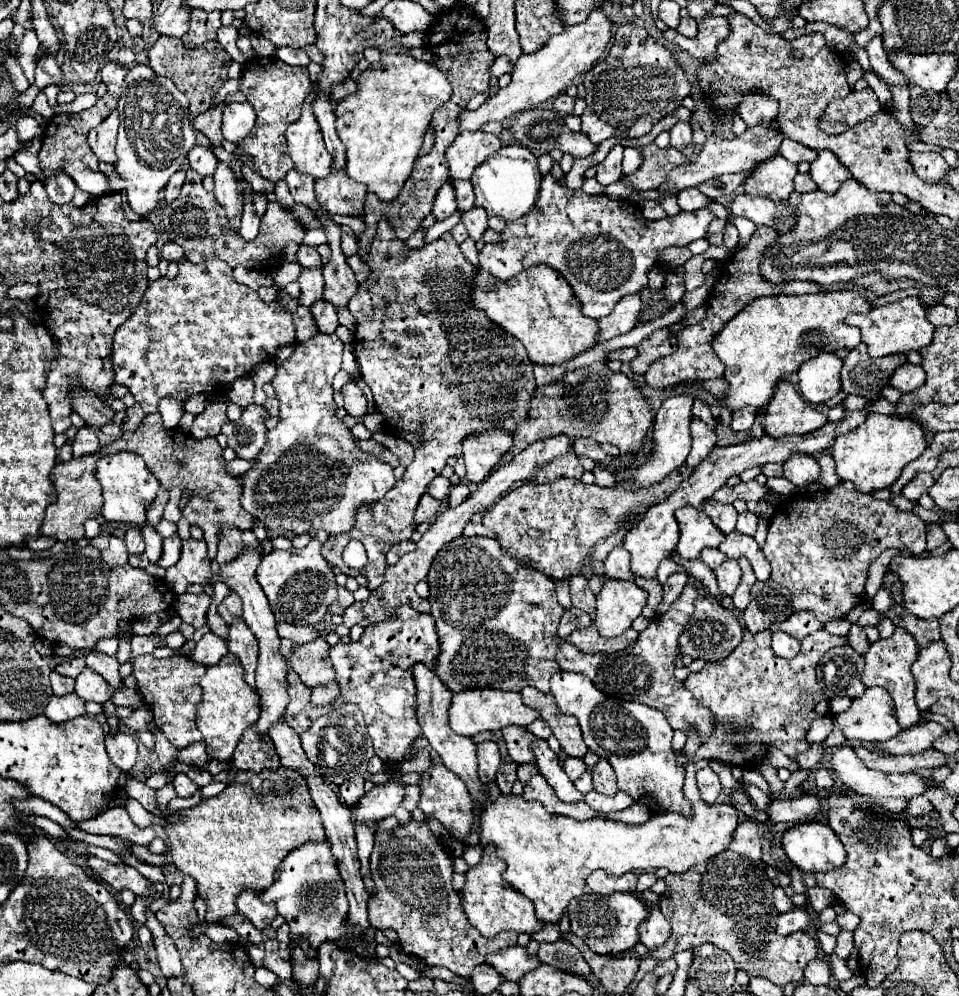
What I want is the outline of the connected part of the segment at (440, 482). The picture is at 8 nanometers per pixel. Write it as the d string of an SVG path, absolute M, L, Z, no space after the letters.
M436 476L432 482L430 482L430 486L428 486L428 494L430 496L434 496L436 500L444 500L446 496L448 496L448 492L450 492L450 480L448 478L444 478L444 476Z

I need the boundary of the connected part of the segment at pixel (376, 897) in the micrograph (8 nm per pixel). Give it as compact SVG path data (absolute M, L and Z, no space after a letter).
M410 820L406 826L392 830L378 828L370 872L376 886L368 902L370 924L380 930L396 930L400 948L410 956L422 958L426 966L444 966L468 980L472 968L484 964L492 952L516 946L516 932L500 932L496 938L484 938L468 924L460 894L452 888L454 860L426 822Z

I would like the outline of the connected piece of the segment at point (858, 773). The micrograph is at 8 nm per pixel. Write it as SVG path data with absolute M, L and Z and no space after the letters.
M840 746L832 752L830 770L836 774L836 780L840 784L860 794L882 798L912 798L924 792L924 782L916 772L884 774L878 770L870 770L850 746Z

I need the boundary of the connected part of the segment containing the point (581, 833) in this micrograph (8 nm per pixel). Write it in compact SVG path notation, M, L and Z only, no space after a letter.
M708 760L690 764L684 780L684 798L692 806L692 816L656 814L646 824L630 826L624 822L590 818L578 822L562 814L550 814L542 804L528 802L516 794L500 794L496 802L480 812L480 846L490 842L507 861L503 878L518 892L534 902L536 916L542 922L560 922L568 902L582 894L590 872L602 868L608 874L652 872L652 868L668 868L682 874L720 852L728 850L732 832L738 826L738 810L732 804L704 804L696 786L696 770Z

